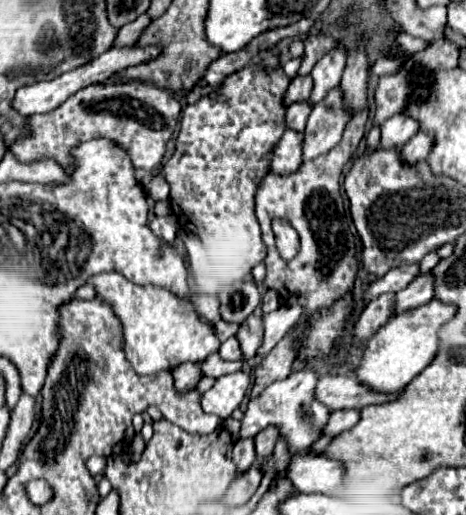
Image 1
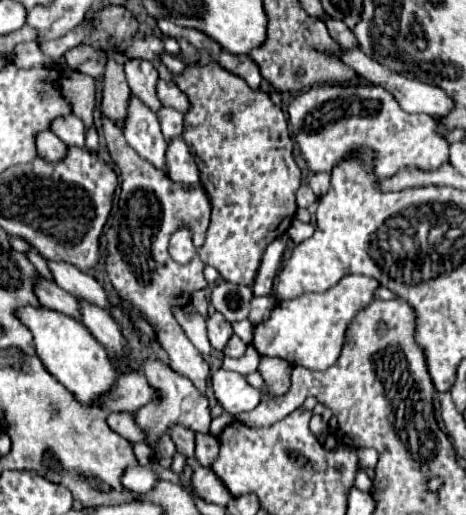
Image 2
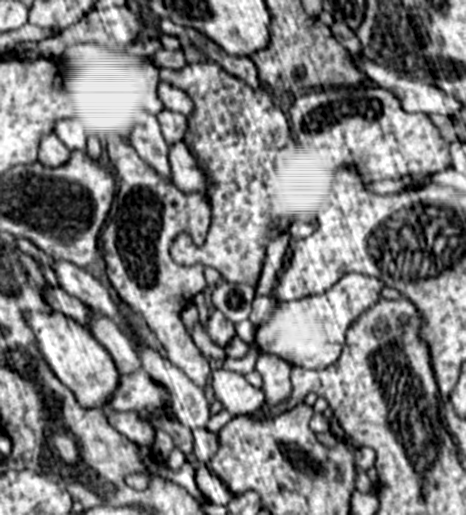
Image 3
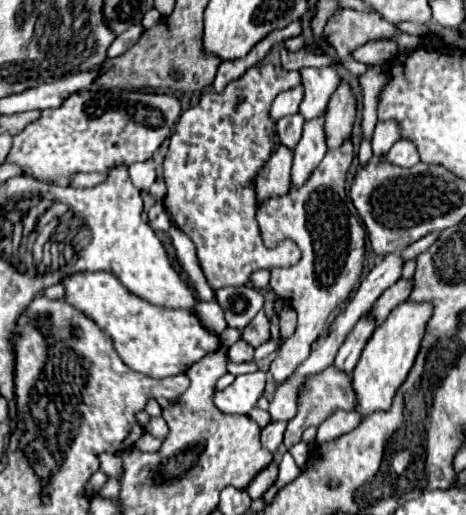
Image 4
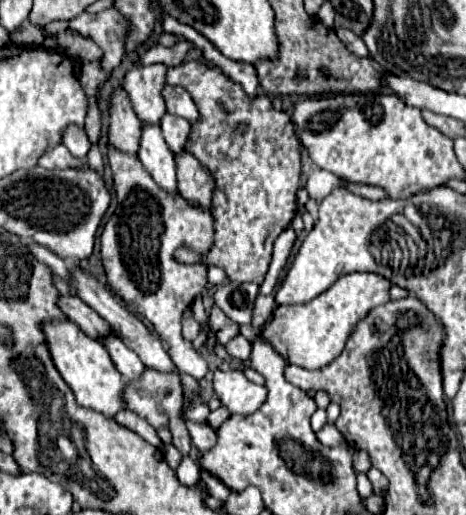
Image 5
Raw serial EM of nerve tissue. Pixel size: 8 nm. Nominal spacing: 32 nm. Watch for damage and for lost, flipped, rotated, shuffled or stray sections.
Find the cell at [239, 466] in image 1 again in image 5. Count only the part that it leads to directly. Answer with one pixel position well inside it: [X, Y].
[205, 439]

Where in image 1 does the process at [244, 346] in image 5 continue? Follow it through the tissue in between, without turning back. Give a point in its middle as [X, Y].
[230, 350]

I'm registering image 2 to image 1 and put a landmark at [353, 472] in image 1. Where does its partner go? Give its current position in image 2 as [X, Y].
[109, 477]

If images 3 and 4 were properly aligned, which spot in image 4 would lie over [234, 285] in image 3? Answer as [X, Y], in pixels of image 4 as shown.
[239, 289]

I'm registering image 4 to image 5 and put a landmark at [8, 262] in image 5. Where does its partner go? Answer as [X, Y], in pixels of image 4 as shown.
[453, 251]

